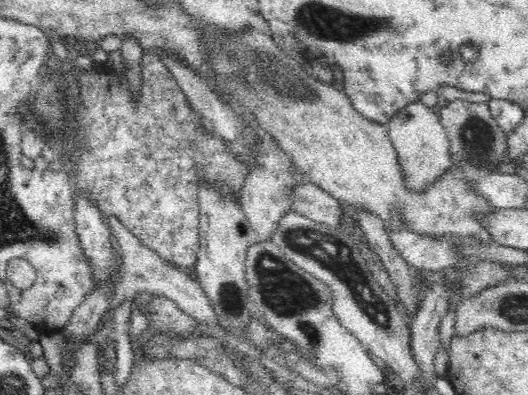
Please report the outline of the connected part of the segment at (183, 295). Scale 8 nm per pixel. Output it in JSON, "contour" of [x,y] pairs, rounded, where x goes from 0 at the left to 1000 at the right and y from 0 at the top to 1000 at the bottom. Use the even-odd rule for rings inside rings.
{"contour":[[[218,544],[201,549],[201,562],[214,595],[218,630],[231,648],[227,661],[229,706],[227,722],[220,727],[220,742],[212,752],[212,767],[201,782],[201,792],[193,797],[186,828],[193,828],[212,795],[212,782],[223,777],[235,759],[248,759],[261,742],[286,742],[292,749],[311,749],[331,762],[348,792],[369,803],[377,815],[413,823],[413,833],[417,833],[413,795],[375,709],[362,706],[345,681],[318,668],[294,635],[288,635],[288,628],[277,625],[227,557],[220,554]]]}

